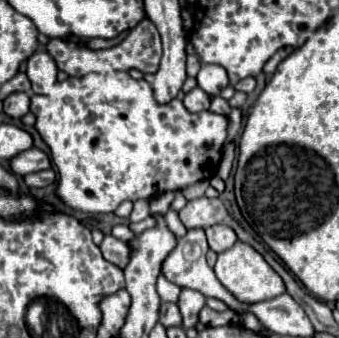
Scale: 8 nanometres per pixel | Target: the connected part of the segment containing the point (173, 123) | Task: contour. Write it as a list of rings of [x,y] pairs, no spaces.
[[[108,72],[108,74],[88,74],[82,78],[66,78],[64,82],[56,82],[54,90],[48,96],[34,94],[30,110],[36,114],[36,130],[40,132],[40,136],[52,150],[50,158],[58,172],[58,190],[56,190],[58,196],[64,200],[64,204],[72,206],[74,210],[82,210],[82,212],[90,212],[90,214],[108,214],[108,212],[114,212],[124,200],[134,202],[138,198],[152,198],[162,192],[182,190],[190,184],[210,178],[216,172],[218,162],[222,158],[222,144],[226,140],[226,128],[228,128],[228,118],[224,118],[220,114],[212,114],[212,112],[192,114],[184,108],[182,100],[172,100],[170,104],[164,104],[164,106],[158,104],[152,96],[152,86],[146,80],[134,80],[128,72]]]

